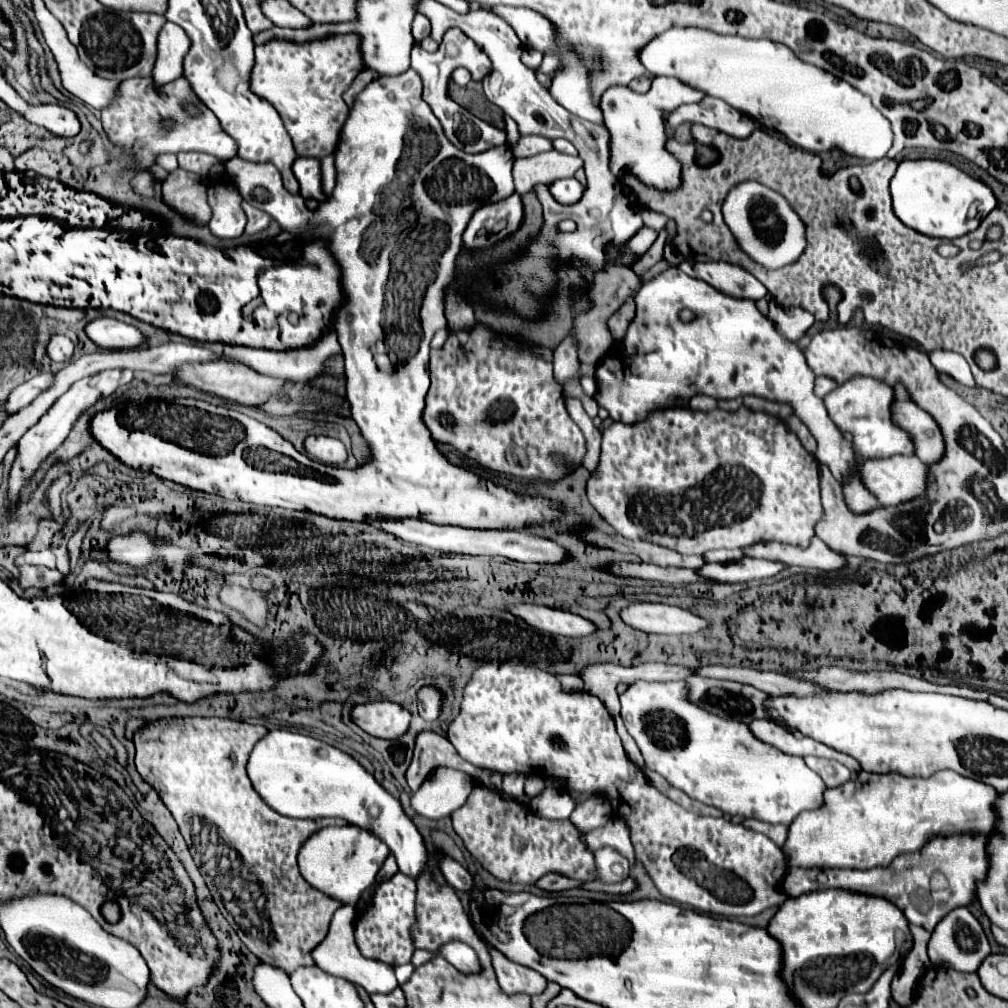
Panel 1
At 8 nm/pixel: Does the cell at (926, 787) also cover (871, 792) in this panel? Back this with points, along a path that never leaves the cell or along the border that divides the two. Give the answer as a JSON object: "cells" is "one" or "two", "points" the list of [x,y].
{"cells":"one","points":[[882,791]]}

